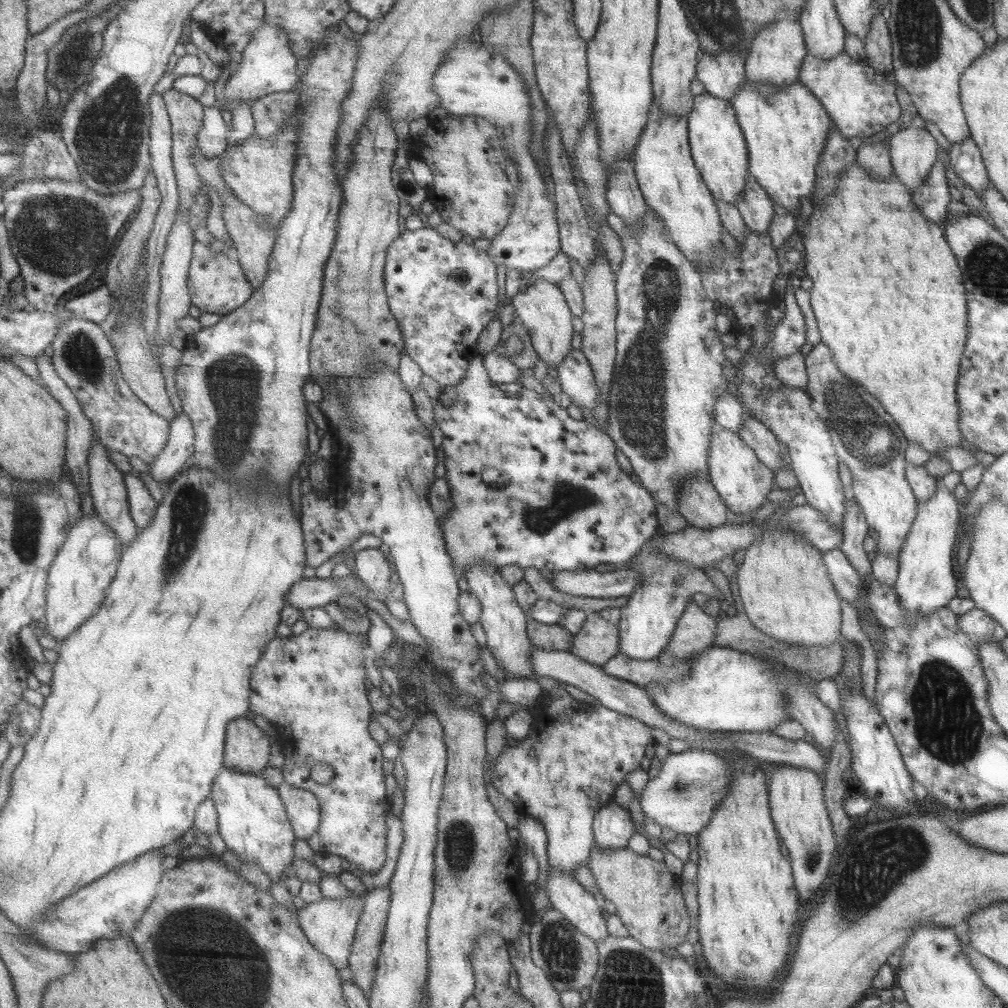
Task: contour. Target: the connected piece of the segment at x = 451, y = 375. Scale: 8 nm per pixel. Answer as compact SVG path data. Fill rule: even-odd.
M432 226L407 229L389 248L386 282L392 311L406 336L409 356L422 366L426 375L436 378L445 388L460 384L468 376L474 358L481 355L477 348L482 334L500 317L504 306L503 270L489 250L463 241L454 242Z

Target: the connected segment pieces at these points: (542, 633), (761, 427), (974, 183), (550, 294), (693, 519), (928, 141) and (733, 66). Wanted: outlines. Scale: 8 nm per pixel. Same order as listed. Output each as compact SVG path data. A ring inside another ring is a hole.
M532 618L529 619L529 633L535 648L542 650L570 651L576 636L559 624L544 624Z
M745 418L740 428L739 436L746 445L750 446L756 456L770 470L776 471L783 467L784 455L778 438L760 420Z
M969 136L964 142L955 143L949 157L956 174L980 197L991 182L975 140Z
M537 278L526 292L518 294L511 301L516 306L521 322L531 332L534 332L532 341L534 341L542 361L547 364L547 367L557 367L560 370L562 365L566 363L566 359L575 350L572 342L576 336L576 330L574 330L574 317L576 316L570 309L570 303L568 303L562 287L545 278Z
M689 478L678 488L679 510L689 525L713 529L724 525L731 513L707 478Z
M913 125L894 133L890 139L893 174L914 193L937 163L936 152L940 147L926 128Z
M725 50L718 56L700 52L697 77L714 98L732 100L747 82L745 58L748 52Z

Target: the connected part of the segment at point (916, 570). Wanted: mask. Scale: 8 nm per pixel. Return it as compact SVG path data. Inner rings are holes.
M937 488L930 500L918 503L916 518L898 558L899 574L894 586L905 616L926 616L956 597L958 576L952 562L961 505L947 488Z

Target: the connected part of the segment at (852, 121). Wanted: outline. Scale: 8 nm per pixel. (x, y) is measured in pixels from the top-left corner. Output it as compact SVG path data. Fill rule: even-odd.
M841 52L838 56L828 60L822 60L808 54L803 60L799 80L822 103L830 115L832 125L835 124L839 132L845 137L858 136L858 138L866 139L877 132L882 132L888 125L896 124L900 116L896 84L892 82L892 78L880 74L875 68L862 61L852 60L850 55L845 52Z

